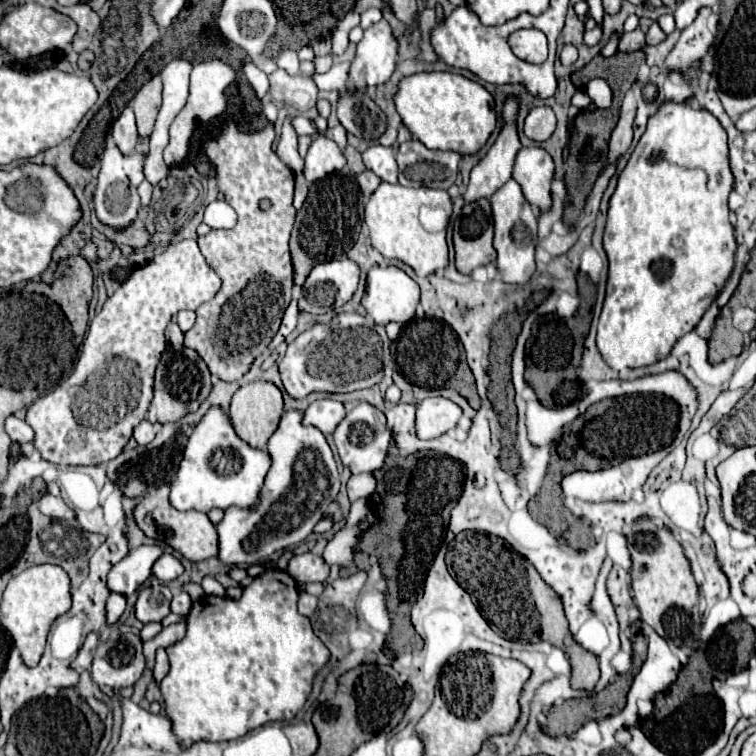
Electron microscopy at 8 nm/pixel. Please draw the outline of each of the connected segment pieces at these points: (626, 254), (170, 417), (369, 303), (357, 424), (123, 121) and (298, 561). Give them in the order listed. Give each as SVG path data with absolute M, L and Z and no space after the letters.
M665 101L649 117L643 137L619 175L617 189L609 201L603 235L609 279L597 327L597 347L615 371L665 359L675 341L699 323L705 309L723 289L733 271L737 249L727 207L733 181L727 133L715 115L703 107L691 107L689 101Z
M167 345L165 353L161 355L157 373L155 373L155 397L147 413L147 421L151 423L175 423L187 413L195 411L201 401L209 395L211 391L211 377L207 371L207 365L201 361L201 357L191 351L175 351L171 345Z
M373 267L367 275L367 287L363 295L363 307L367 315L377 323L377 325L387 325L387 323L399 323L405 325L415 317L415 307L419 303L419 287L417 283L407 277L401 269L397 267Z
M359 403L337 425L337 429L333 433L333 441L337 445L343 465L347 465L353 475L359 475L359 473L367 473L367 471L377 471L383 465L383 459L387 455L387 447L391 441L391 431L387 429L385 415L377 407L373 407L369 403Z
M125 107L123 113L119 115L119 119L113 123L111 137L113 137L113 143L117 145L117 149L125 157L133 155L135 145L137 145L137 129L135 129L135 119L133 119L131 107Z
M313 553L293 555L287 565L287 573L293 575L297 583L311 583L311 581L325 581L329 577L329 565L323 557Z

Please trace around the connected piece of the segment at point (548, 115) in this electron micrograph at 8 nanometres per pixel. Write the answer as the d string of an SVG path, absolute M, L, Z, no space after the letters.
M533 107L525 119L523 125L523 133L525 137L543 143L551 137L551 133L555 131L555 113L551 111L551 107Z

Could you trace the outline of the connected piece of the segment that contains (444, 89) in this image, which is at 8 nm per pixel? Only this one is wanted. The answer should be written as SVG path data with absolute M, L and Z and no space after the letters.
M415 73L399 83L397 111L405 127L429 149L451 149L475 155L497 127L493 95L479 83L457 73Z

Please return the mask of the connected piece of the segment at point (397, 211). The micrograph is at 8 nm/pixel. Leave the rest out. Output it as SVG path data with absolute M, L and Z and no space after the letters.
M381 183L365 205L365 223L369 227L371 245L387 259L409 265L415 275L429 277L449 265L445 231L451 217L451 197L447 191L429 187L403 187L399 183Z

